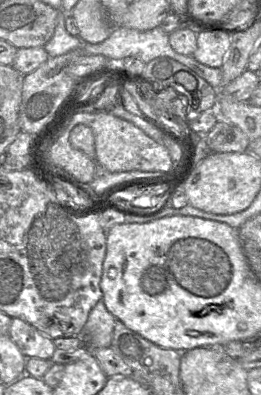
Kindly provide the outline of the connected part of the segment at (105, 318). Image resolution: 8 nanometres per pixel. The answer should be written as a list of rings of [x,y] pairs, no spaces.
[[[102,300],[89,313],[82,333],[83,344],[89,350],[111,346],[116,318],[107,310]]]

